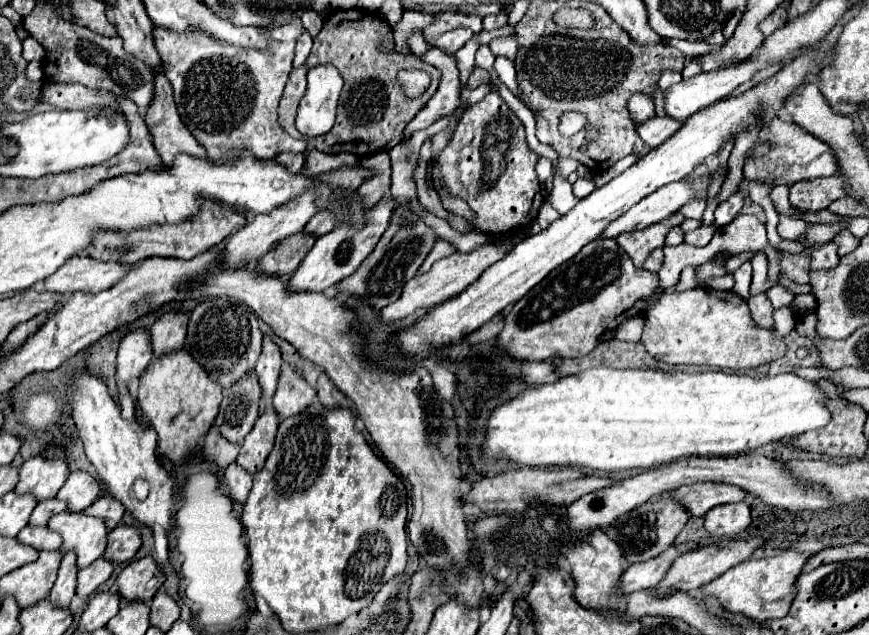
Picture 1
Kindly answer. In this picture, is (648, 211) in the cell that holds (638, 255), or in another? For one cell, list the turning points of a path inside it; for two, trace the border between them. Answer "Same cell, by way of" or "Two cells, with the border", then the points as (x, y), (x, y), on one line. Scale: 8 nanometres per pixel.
Two cells, with the border (616, 239), (623, 232), (644, 230), (651, 226), (651, 224), (656, 224), (667, 218), (667, 216), (679, 211)

